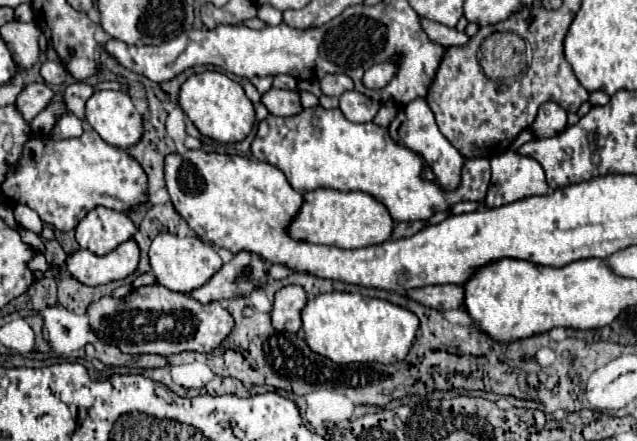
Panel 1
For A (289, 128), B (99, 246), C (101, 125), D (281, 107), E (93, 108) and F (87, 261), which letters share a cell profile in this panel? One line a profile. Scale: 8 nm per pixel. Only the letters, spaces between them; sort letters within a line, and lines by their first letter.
A
B
C E
D
F

